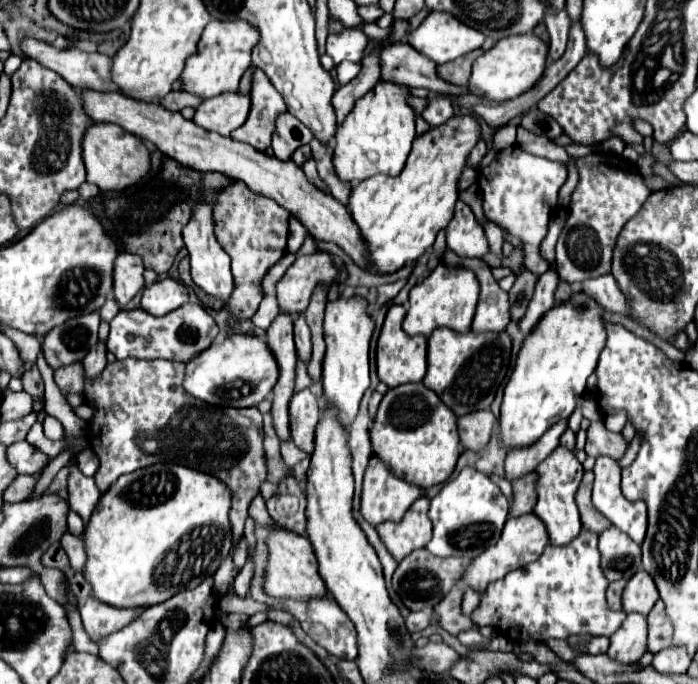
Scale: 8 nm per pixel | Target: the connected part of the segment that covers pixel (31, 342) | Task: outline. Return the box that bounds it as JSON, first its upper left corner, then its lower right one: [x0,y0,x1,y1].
[16,330,42,364]

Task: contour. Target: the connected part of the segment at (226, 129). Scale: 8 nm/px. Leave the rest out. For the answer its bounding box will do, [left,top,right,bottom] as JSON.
[194,92,250,136]

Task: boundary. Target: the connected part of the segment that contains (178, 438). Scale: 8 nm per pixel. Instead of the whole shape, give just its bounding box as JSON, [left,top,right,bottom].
[82,360,266,542]

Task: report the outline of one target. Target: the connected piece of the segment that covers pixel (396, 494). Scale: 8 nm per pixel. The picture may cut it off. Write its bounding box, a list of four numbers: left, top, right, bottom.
[360,456,420,526]

